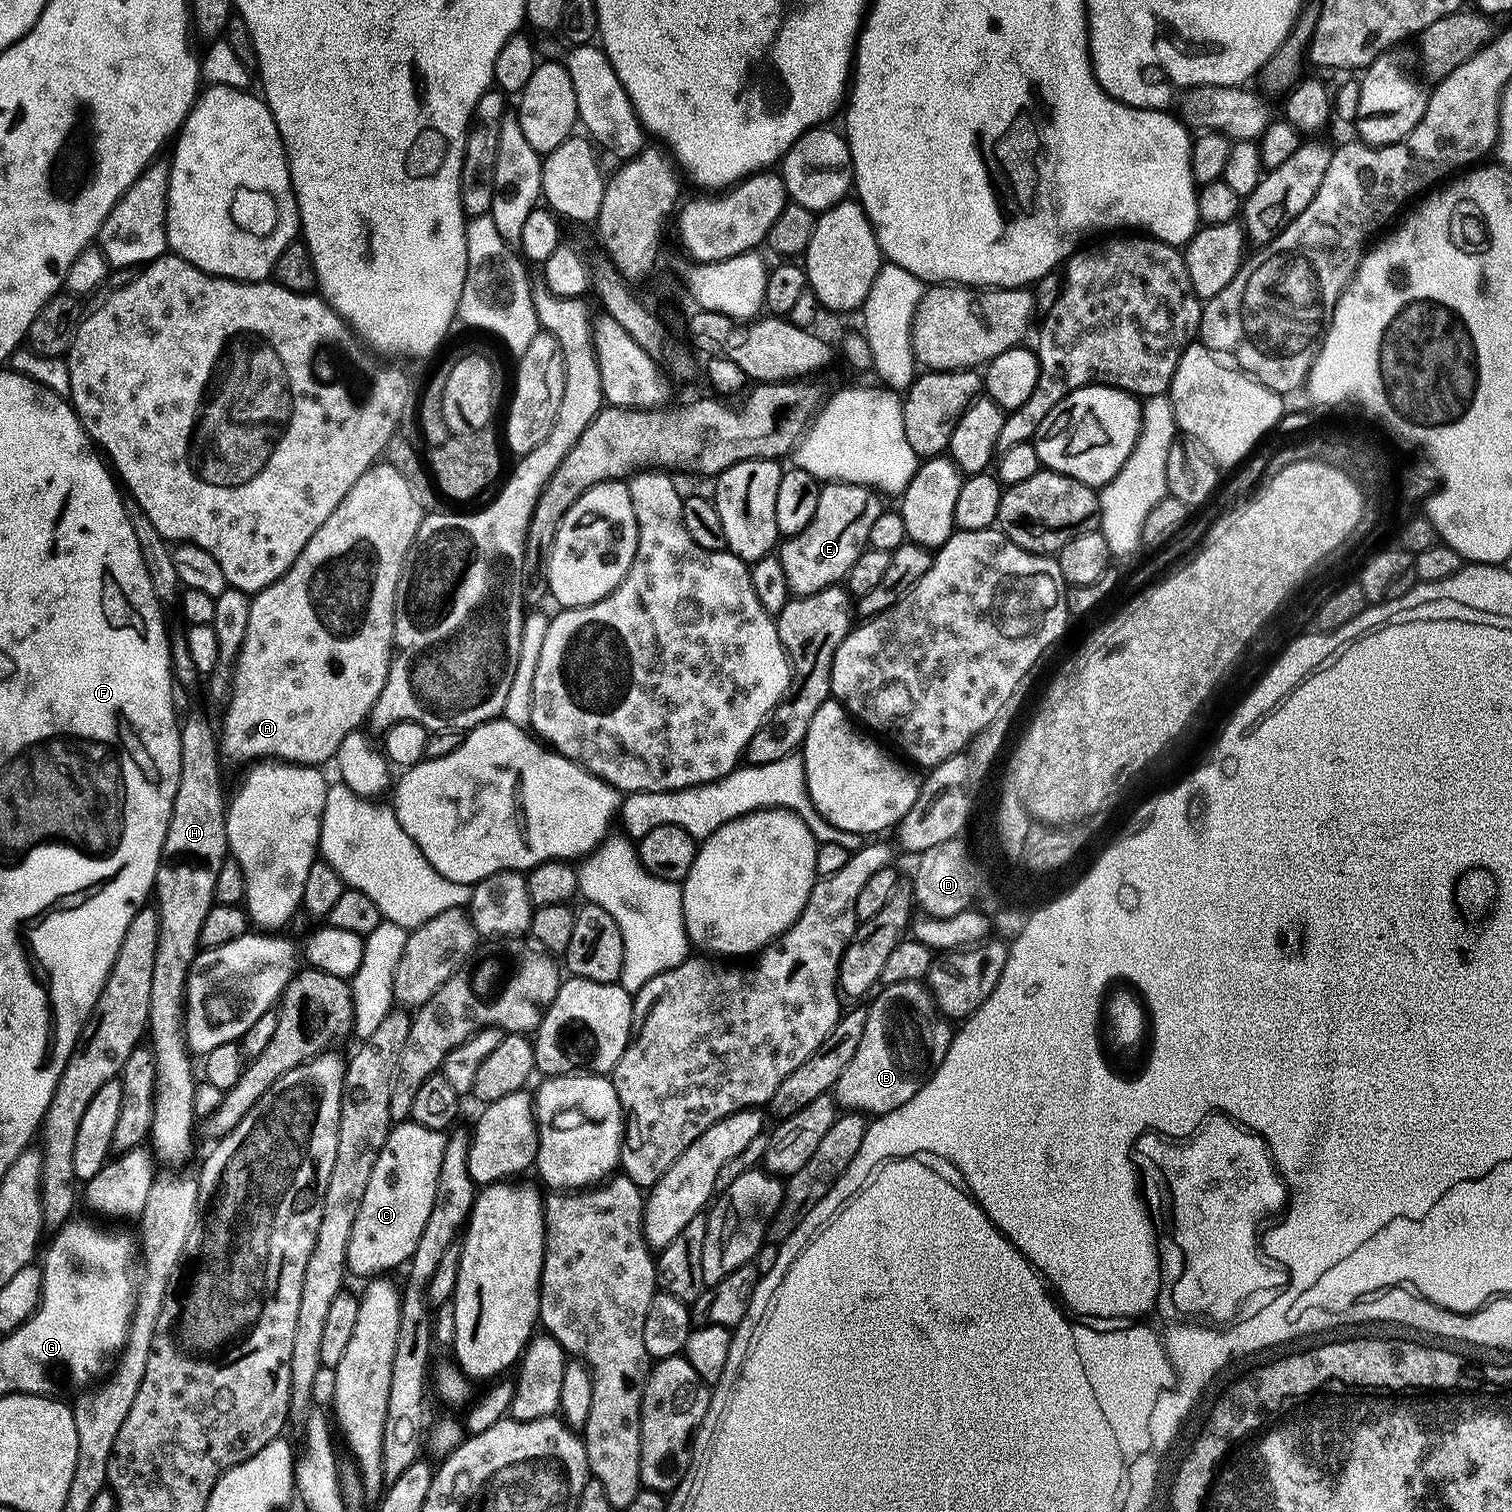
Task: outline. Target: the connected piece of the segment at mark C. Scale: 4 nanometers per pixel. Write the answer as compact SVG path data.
M411 1122L393 1127L378 1158L378 1166L374 1166L374 1174L370 1174L370 1187L366 1189L362 1210L358 1210L358 1222L354 1222L348 1251L348 1270L353 1277L380 1278L392 1274L395 1268L403 1269L411 1261L414 1250L418 1250L418 1242L422 1242L426 1222L430 1222L430 1213L434 1211L434 1198L438 1198L438 1174L442 1174L442 1158L446 1158L447 1145L448 1136L438 1130L426 1130L426 1126Z

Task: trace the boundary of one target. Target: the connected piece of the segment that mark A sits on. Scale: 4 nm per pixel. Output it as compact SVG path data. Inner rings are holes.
M387 462L377 463L346 494L342 506L330 514L326 526L310 538L306 550L294 562L294 566L274 586L255 593L251 597L250 626L247 627L245 644L236 660L235 675L232 677L230 695L224 712L224 733L219 733L219 746L225 761L233 760L236 764L251 765L253 762L283 762L286 764L302 764L306 768L331 765L339 754L339 747L349 737L351 732L361 731L369 723L378 698L382 698L382 690L386 690L386 678L390 674L392 653L396 650L396 599L398 586L404 569L412 555L412 547L416 541L418 530L426 515L425 505L421 504L419 496Z

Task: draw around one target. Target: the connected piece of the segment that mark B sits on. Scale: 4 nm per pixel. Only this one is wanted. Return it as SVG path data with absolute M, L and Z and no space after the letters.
M923 983L890 984L883 990L885 992L868 1008L862 1046L858 1046L854 1062L846 1066L846 1074L842 1074L834 1089L834 1099L841 1109L863 1113L868 1118L879 1118L906 1106L906 1102L918 1094L920 1086L936 1073L938 1066L946 1062L954 1037L953 1021L943 1015L935 997Z

